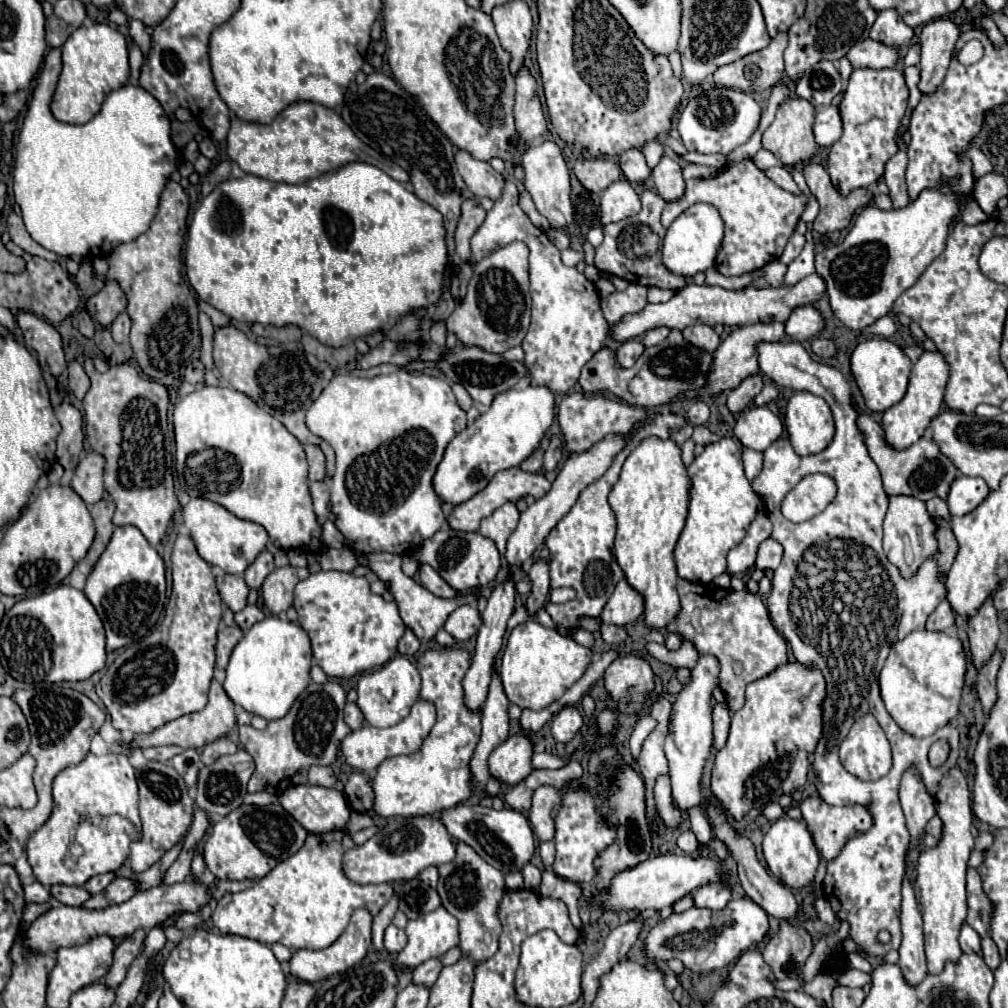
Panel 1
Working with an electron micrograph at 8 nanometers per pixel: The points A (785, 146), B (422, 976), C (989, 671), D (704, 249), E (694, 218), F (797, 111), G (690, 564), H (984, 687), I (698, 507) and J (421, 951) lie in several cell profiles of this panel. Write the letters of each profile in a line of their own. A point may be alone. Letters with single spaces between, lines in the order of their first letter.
A F
B
C H
D E
G I
J

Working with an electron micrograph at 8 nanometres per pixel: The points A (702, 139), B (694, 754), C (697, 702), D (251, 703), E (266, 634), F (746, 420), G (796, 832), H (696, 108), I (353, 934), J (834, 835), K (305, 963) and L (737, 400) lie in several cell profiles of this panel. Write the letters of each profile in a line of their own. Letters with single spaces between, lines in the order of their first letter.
A H
B C
D E
F
G
I K
J
L

